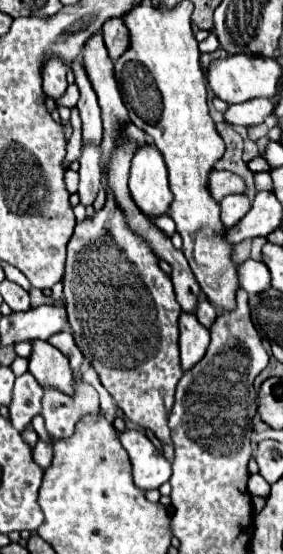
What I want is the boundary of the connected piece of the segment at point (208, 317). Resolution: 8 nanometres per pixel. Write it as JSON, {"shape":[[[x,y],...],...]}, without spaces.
{"shape":[[[200,295],[200,301],[198,301],[198,309],[196,309],[196,317],[198,317],[198,321],[200,321],[204,327],[210,327],[216,315],[218,315],[216,307],[214,307],[214,305],[208,301],[208,297]]]}

